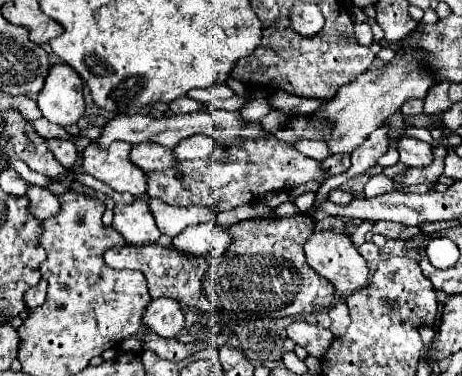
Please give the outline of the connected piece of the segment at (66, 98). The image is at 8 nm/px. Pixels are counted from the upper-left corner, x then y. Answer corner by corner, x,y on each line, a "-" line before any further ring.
65,63
51,65
47,83
39,91
37,105
47,121
61,127
75,125
85,113
83,81
77,71

